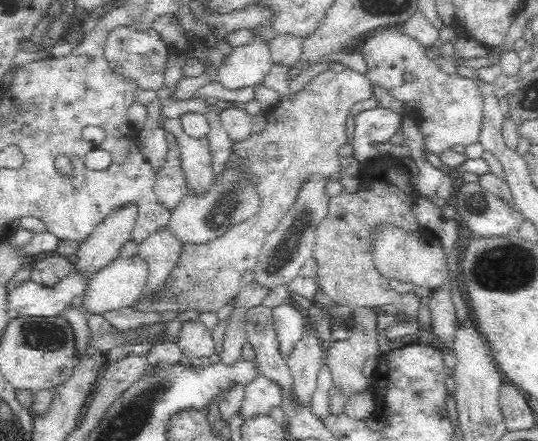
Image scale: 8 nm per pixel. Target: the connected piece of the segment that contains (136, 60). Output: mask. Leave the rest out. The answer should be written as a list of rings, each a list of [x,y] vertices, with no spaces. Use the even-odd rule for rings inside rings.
[[[116,26],[110,29],[103,45],[103,56],[107,59],[110,71],[122,81],[131,82],[136,88],[144,91],[158,91],[165,87],[166,61],[168,49],[174,45],[162,39],[154,28],[145,32],[135,30],[130,26]]]

